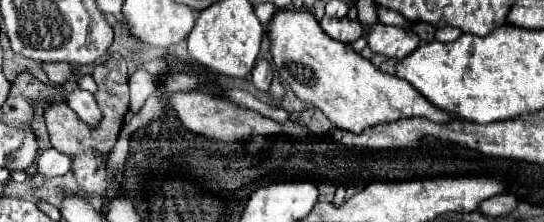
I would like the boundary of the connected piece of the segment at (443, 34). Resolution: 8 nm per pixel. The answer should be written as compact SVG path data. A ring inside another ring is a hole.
M445 27L443 29L436 30L436 40L440 42L452 42L455 41L462 31L455 27Z

